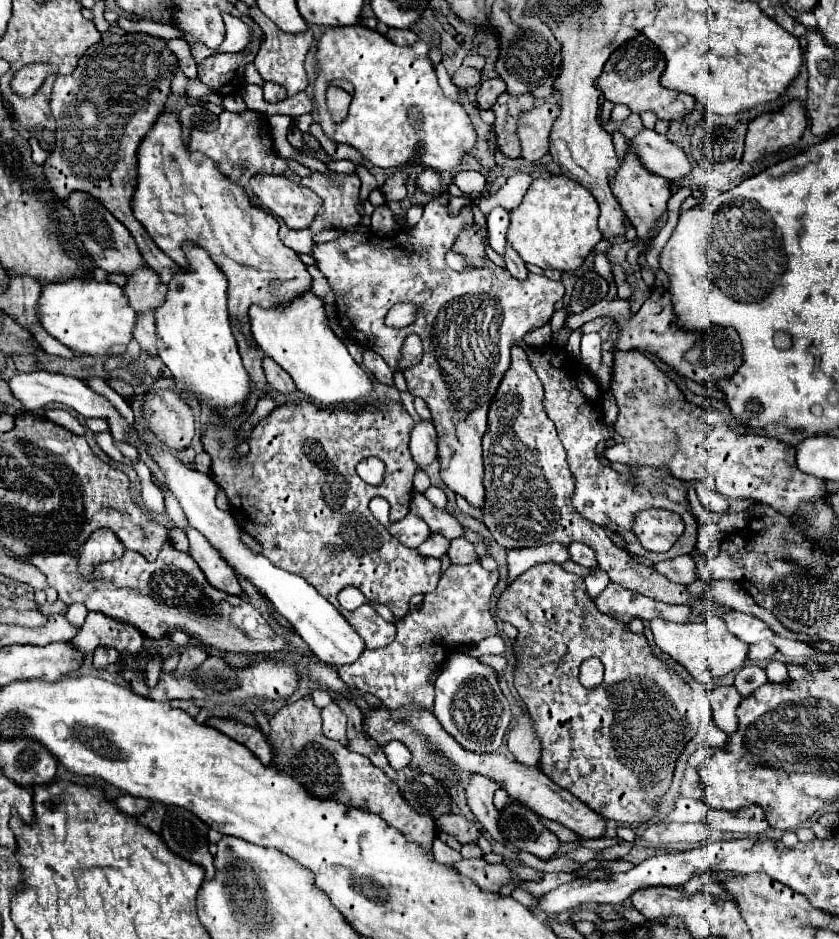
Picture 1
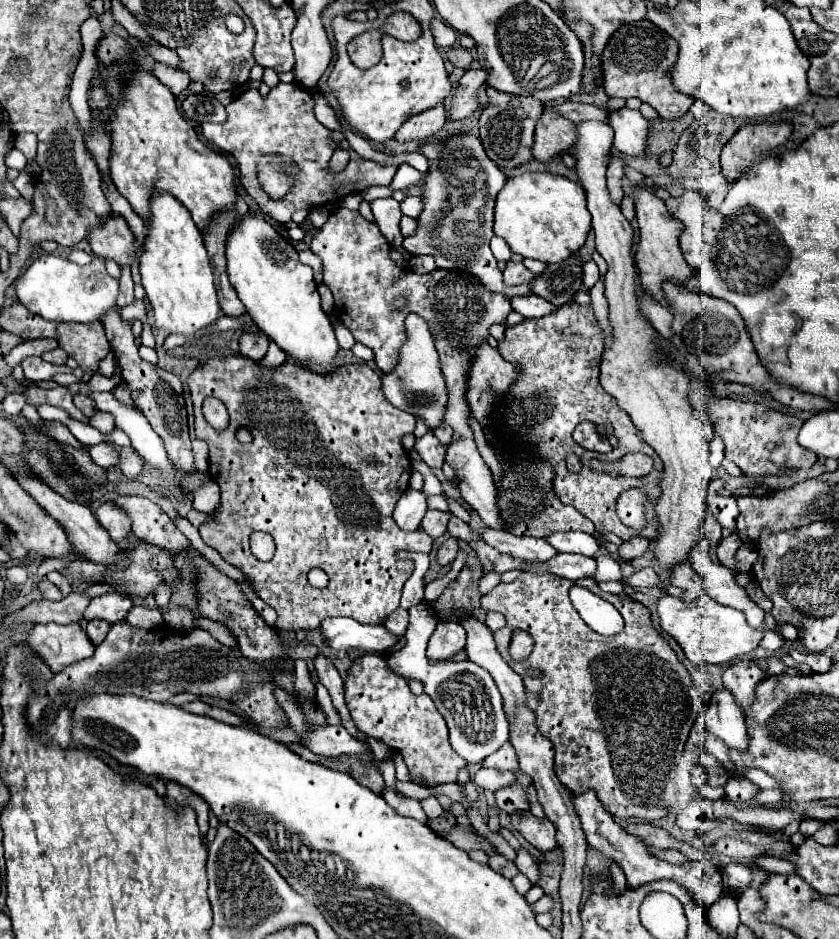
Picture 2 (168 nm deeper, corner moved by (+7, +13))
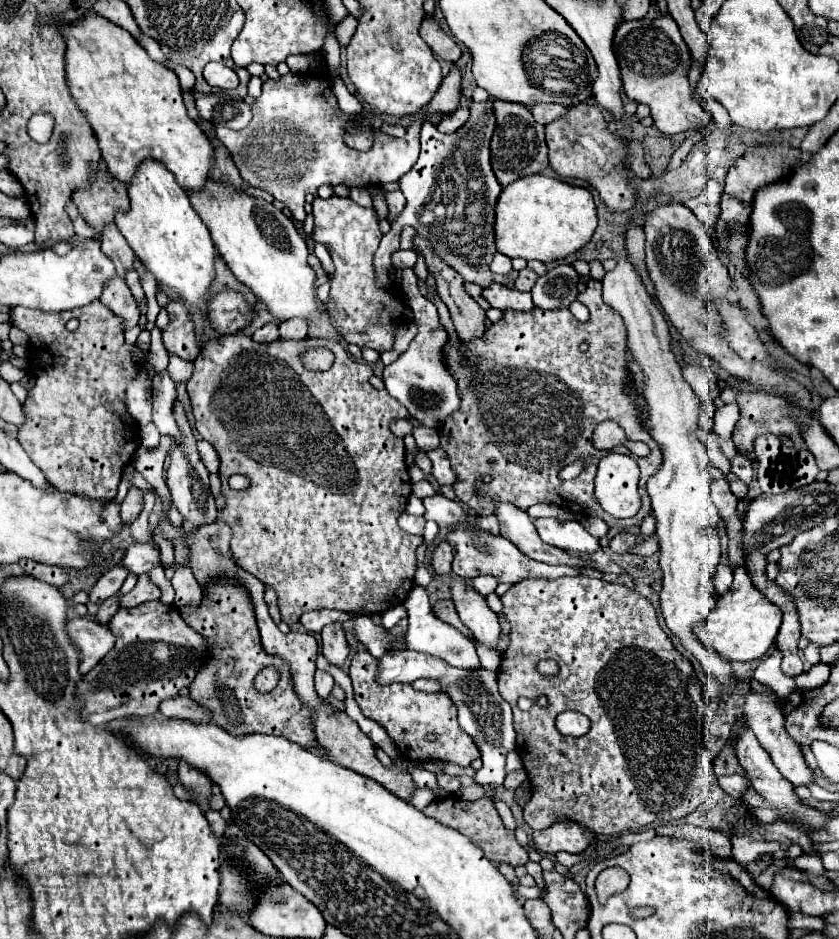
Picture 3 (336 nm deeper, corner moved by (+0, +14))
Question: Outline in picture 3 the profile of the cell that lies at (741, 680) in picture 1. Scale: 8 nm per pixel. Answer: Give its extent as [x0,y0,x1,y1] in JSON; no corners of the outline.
[745,693,813,785]

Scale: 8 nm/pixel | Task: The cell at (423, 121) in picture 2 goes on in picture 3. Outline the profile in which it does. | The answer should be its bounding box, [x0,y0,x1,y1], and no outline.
[427,63,461,115]

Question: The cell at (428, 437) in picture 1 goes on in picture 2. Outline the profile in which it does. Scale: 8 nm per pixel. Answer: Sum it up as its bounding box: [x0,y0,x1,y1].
[414,432,444,468]

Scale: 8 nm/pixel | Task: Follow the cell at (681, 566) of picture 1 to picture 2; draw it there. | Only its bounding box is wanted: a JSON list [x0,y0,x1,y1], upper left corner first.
[670,562,702,600]

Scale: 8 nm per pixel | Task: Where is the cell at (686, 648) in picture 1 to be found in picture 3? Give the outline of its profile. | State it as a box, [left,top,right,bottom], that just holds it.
[695,567,781,661]

